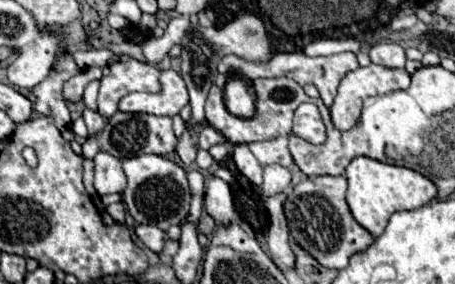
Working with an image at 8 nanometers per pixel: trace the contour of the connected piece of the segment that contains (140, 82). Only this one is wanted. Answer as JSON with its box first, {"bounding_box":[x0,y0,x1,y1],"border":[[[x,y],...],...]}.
{"bounding_box":[99,61,161,121],"border":[[[117,61],[109,65],[109,73],[101,79],[99,87],[99,113],[109,121],[115,111],[117,103],[123,95],[133,91],[149,91],[157,93],[161,89],[159,85],[159,69],[151,63],[141,61]]]}

